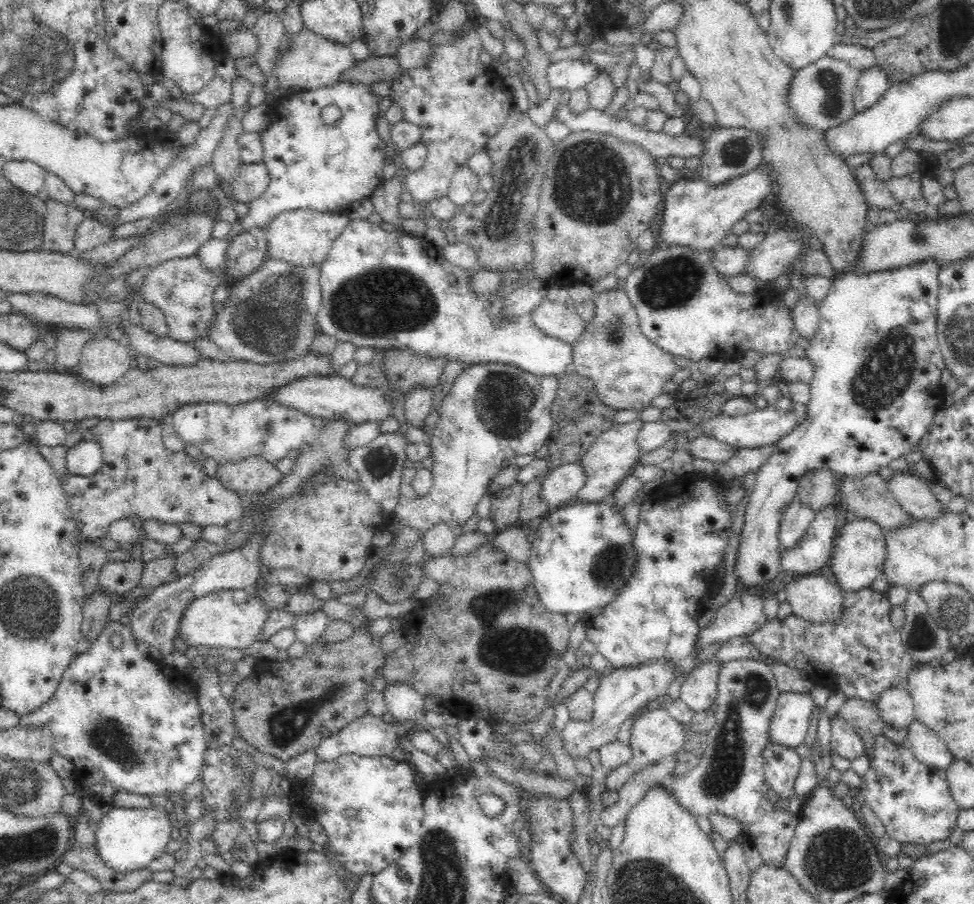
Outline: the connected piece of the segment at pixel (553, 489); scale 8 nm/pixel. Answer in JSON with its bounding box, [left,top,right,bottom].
[542,461,586,509]

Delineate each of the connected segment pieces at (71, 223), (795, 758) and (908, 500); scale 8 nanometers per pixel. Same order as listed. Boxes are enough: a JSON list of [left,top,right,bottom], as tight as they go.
[[41,199,86,254],[763,744,801,800],[888,471,948,520]]

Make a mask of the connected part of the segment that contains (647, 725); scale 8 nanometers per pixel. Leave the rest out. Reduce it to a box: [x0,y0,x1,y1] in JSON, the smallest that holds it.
[605,709,686,790]

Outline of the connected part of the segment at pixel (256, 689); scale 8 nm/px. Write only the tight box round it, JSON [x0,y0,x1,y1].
[229,625,387,762]

